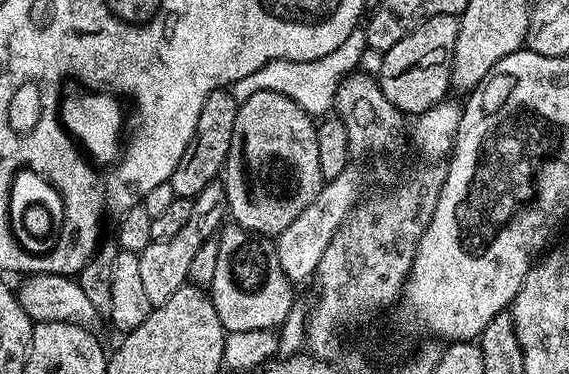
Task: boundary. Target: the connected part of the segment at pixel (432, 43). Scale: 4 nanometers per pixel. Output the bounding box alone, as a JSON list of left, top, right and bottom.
[376,16,458,118]

